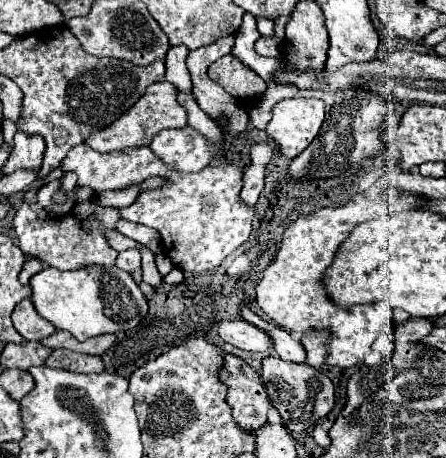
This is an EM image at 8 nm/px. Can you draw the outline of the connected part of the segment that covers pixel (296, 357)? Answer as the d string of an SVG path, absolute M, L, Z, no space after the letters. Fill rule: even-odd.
M241 307L241 315L243 315L245 321L261 327L263 331L267 331L267 333L271 335L271 339L273 339L273 349L275 349L275 353L277 353L281 359L285 359L285 361L289 361L289 363L305 363L305 361L307 361L307 353L305 353L301 341L299 341L295 335L291 335L289 331L285 331L285 329L281 329L281 327L275 327L275 325L263 321L263 319L261 319L259 315L255 315L249 307Z

